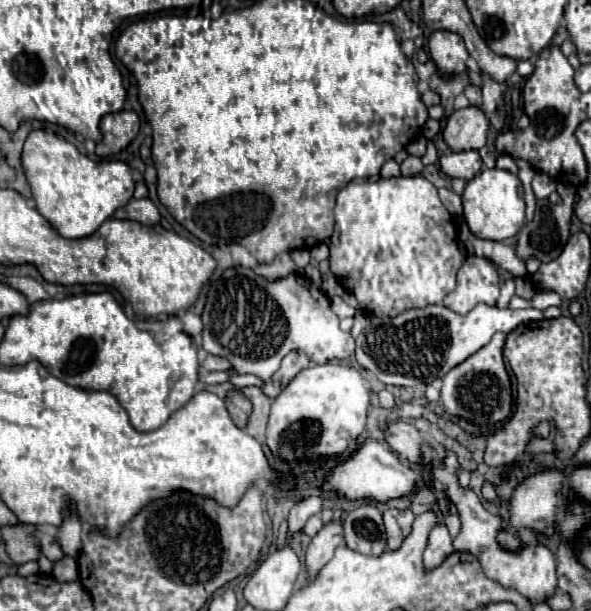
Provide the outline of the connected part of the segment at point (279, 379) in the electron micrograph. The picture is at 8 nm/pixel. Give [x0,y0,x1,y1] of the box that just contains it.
[264,351,310,397]

